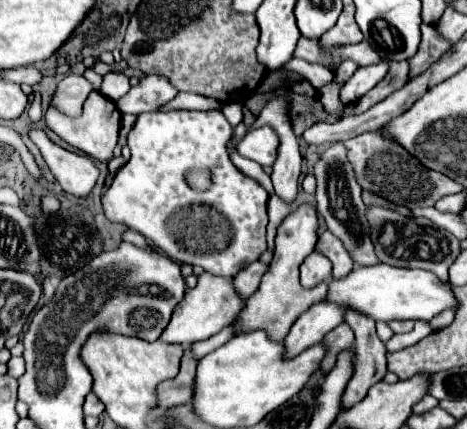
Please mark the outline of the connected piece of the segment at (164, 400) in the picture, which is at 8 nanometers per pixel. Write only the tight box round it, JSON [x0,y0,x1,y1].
[157,350,197,410]

